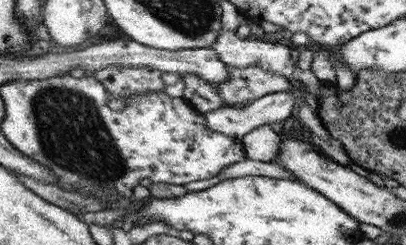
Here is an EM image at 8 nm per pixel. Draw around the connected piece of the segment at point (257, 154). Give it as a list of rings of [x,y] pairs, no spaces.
[[[268,124],[261,125],[239,139],[247,157],[262,162],[274,161],[281,143],[278,129]]]

